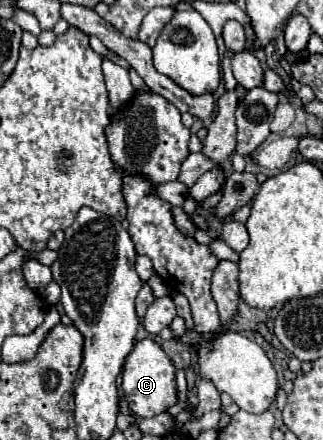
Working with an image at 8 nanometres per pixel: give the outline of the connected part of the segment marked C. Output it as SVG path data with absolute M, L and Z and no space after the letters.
M139 340L135 348L129 352L125 366L123 366L123 394L129 400L129 406L133 414L141 418L157 416L165 410L169 410L173 404L177 404L177 382L175 382L175 366L171 358L163 352L163 348L151 340Z

